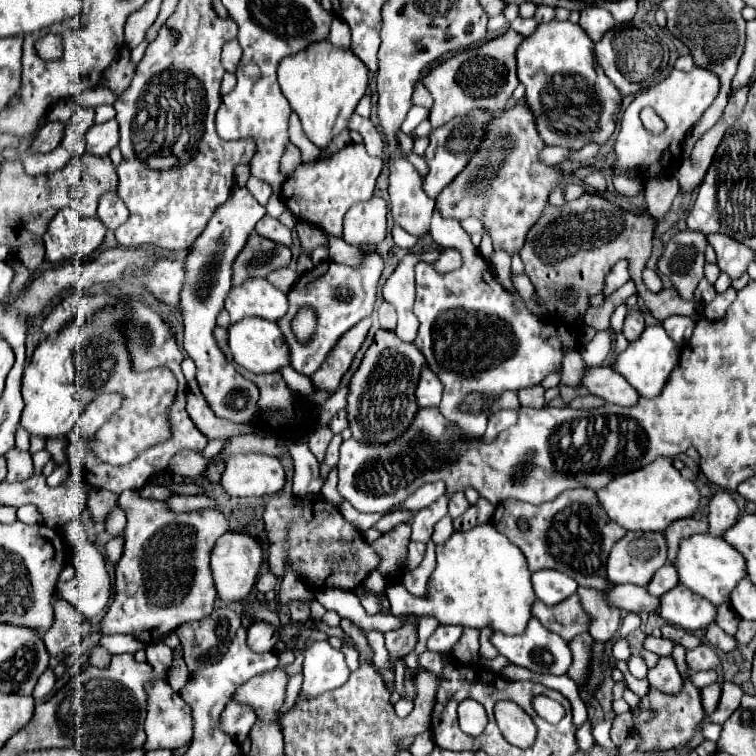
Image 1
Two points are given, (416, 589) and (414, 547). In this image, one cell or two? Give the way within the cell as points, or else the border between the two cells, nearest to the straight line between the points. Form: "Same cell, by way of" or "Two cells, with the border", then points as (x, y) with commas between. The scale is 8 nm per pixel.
Two cells, with the border (404, 572), (410, 572), (421, 564), (427, 550), (426, 544)

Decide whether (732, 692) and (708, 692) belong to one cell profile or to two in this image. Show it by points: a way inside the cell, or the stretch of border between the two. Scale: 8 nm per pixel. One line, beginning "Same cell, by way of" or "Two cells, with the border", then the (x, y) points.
Two cells, with the border (706, 715), (712, 715), (717, 710), (722, 693), (721, 684)

